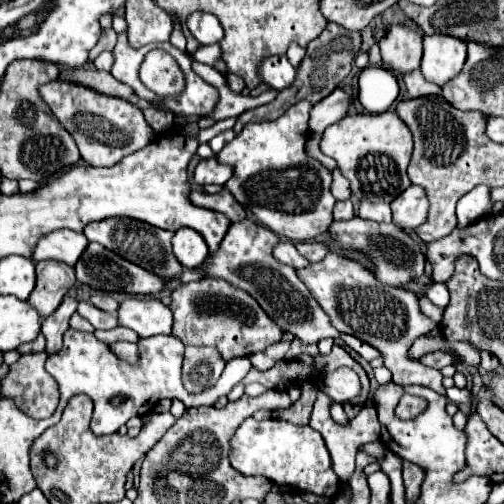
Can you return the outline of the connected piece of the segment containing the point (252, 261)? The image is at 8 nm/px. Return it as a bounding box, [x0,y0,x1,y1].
[197,218,341,344]

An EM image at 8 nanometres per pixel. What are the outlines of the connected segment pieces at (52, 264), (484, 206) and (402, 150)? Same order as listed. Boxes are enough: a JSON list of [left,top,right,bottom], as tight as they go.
[[29,260,75,320],[457,184,493,228],[321,110,413,202]]

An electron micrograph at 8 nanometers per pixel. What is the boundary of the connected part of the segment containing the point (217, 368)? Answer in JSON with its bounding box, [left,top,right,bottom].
[183,348,225,392]

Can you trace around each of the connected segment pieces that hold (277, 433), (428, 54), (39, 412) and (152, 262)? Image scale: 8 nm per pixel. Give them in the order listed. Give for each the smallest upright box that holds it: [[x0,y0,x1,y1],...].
[[229,418,339,498],[421,34,467,86],[1,352,59,418],[83,216,183,280]]

